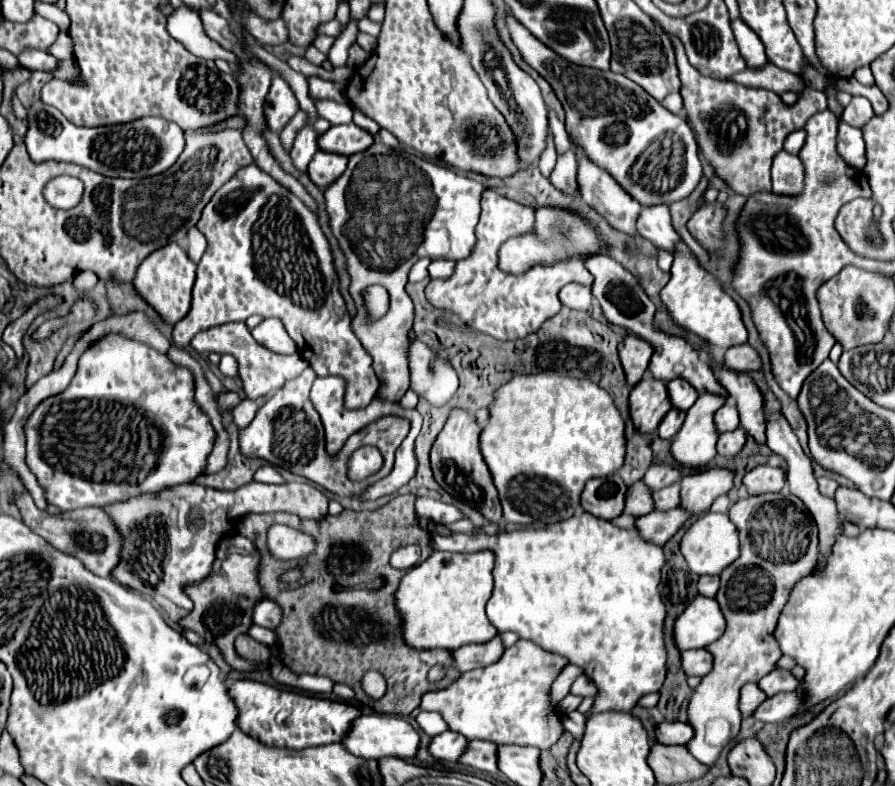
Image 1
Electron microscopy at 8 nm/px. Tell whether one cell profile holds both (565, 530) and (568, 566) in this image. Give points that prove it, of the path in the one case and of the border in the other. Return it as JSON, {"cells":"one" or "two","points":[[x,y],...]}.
{"cells":"one","points":[[567,548]]}

